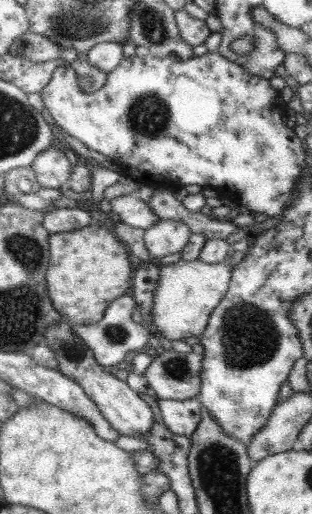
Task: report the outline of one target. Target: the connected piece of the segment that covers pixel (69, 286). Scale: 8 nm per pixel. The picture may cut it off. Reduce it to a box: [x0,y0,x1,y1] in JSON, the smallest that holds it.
[45,224,134,324]

